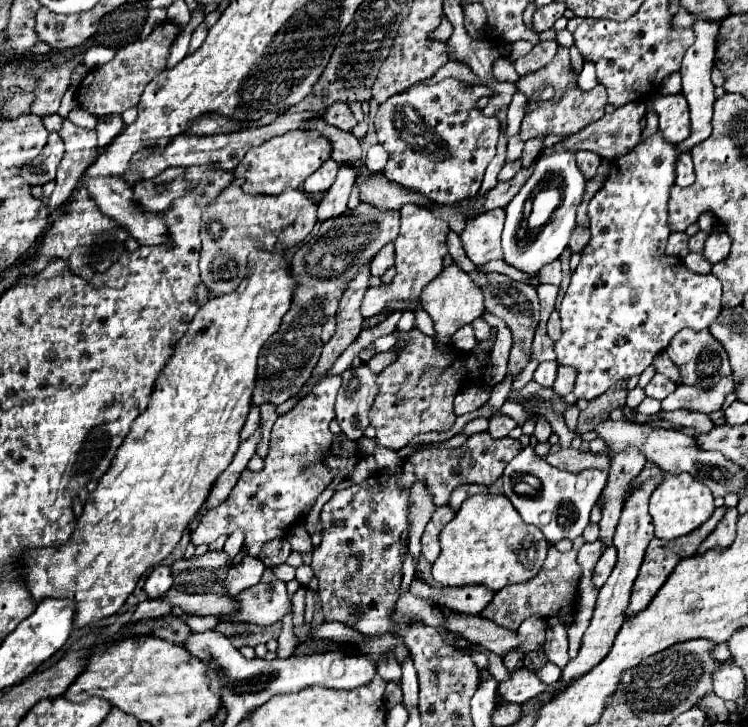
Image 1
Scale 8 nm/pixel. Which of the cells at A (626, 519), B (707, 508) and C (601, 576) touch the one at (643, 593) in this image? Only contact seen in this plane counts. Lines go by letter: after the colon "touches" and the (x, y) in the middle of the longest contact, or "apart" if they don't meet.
A: touches (637, 575)
B: touches (689, 532)
C: apart

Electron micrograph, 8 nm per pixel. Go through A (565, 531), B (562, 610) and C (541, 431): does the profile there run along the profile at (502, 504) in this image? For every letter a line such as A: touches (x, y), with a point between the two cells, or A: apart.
A: touches (525, 521)
B: touches (528, 579)
C: apart

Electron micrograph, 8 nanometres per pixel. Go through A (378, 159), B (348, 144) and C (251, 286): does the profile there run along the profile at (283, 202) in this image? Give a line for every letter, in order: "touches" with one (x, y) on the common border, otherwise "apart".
A: apart
B: apart
C: touches (246, 268)

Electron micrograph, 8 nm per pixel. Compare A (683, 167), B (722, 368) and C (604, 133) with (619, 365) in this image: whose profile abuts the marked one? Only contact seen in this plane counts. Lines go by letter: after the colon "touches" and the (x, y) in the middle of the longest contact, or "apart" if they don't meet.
A: touches (674, 166)
B: touches (684, 329)
C: touches (628, 151)

